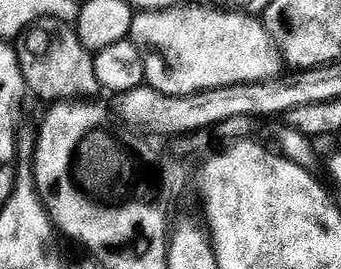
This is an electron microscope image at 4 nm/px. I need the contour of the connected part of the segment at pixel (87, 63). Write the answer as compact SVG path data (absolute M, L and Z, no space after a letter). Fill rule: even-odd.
M42 17L27 30L22 41L23 49L20 48L18 54L23 79L41 100L46 103L75 103L100 96L92 50L83 46L79 30L72 22Z

